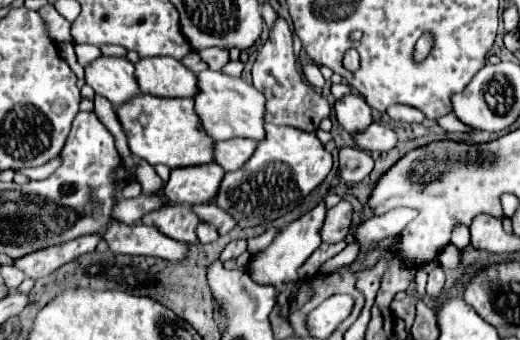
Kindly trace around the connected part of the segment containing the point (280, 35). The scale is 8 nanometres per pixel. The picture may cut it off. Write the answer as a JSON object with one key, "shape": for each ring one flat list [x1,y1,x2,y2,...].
{"shape":[[277,18,275,28,269,34,269,40,261,46,257,54,257,60,253,64,253,84,257,84,257,90,261,90,267,98,265,122,315,132,319,122,323,118,329,118,333,112,331,104,321,94,317,94,317,90,307,80,303,80,301,66,297,64,293,54,291,28,283,18]]}

